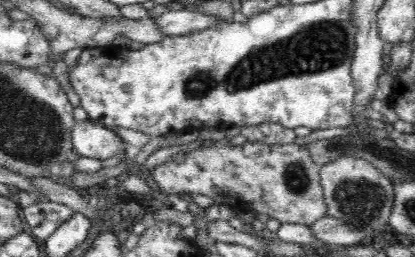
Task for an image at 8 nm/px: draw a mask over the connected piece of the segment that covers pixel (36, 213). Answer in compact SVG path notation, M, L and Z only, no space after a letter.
M54 201L20 208L20 216L25 220L27 231L36 237L36 241L50 237L62 223L70 221L74 212L71 207Z

